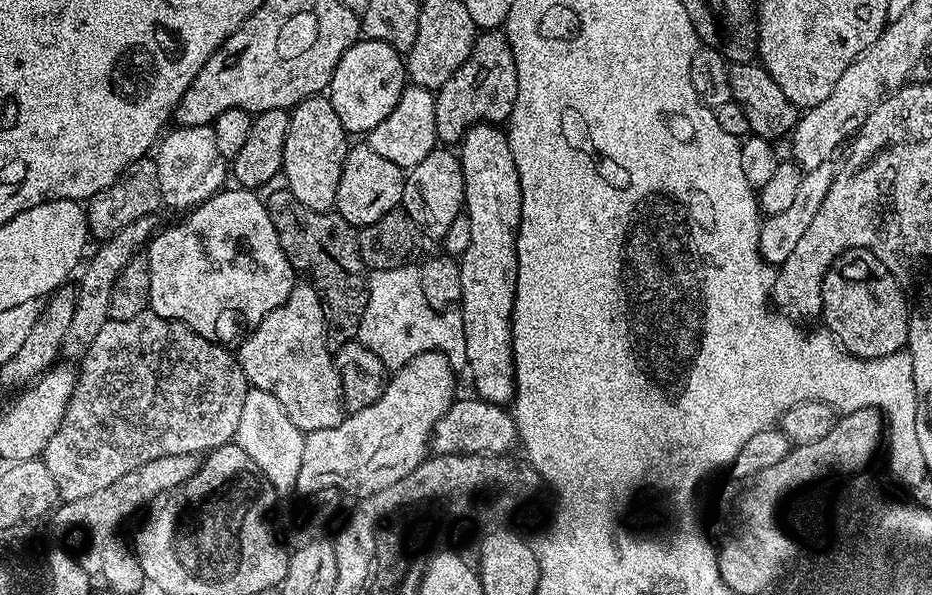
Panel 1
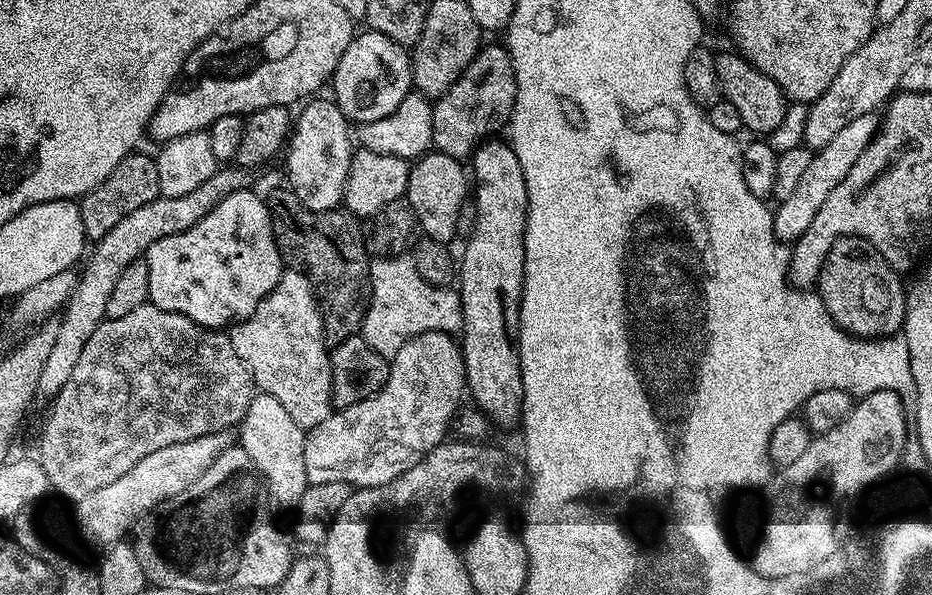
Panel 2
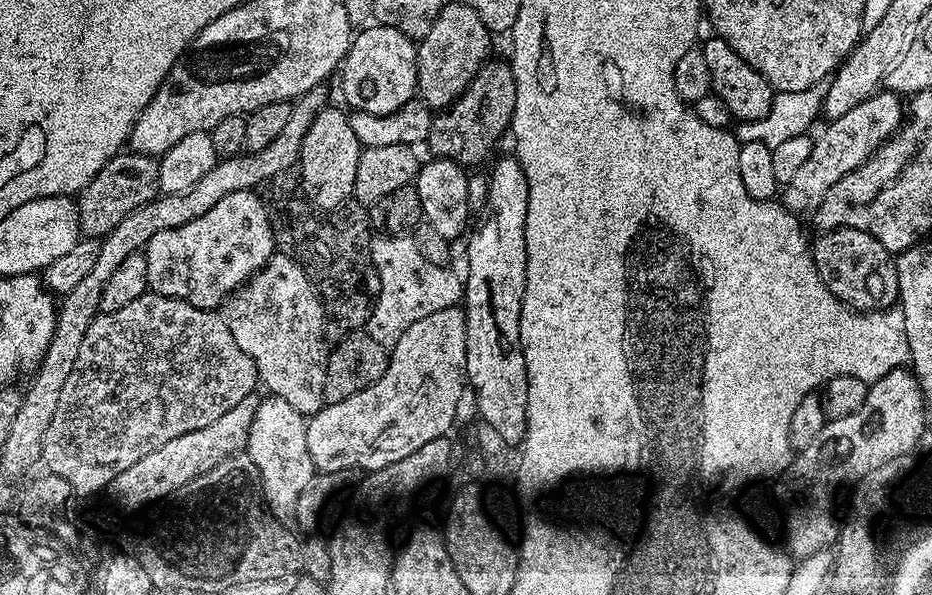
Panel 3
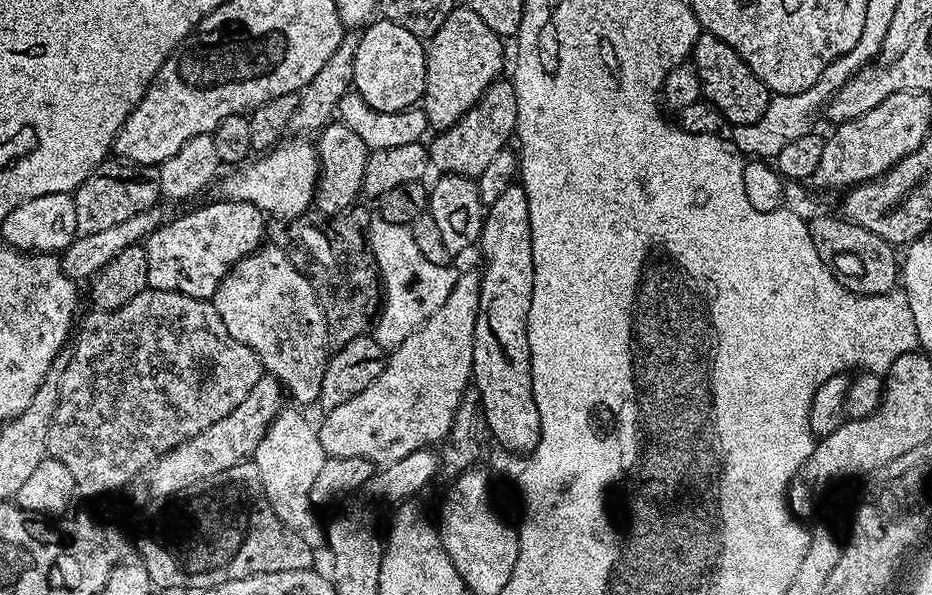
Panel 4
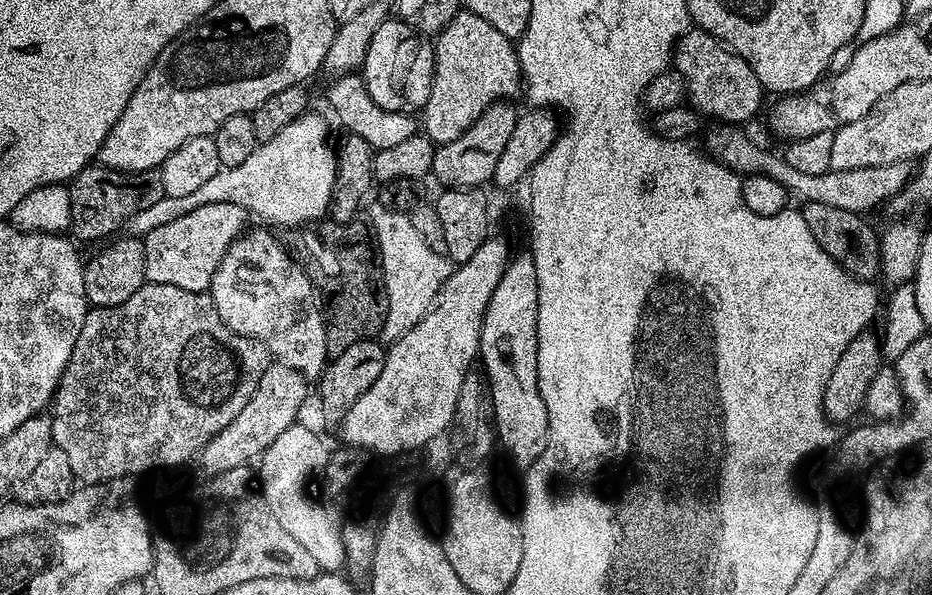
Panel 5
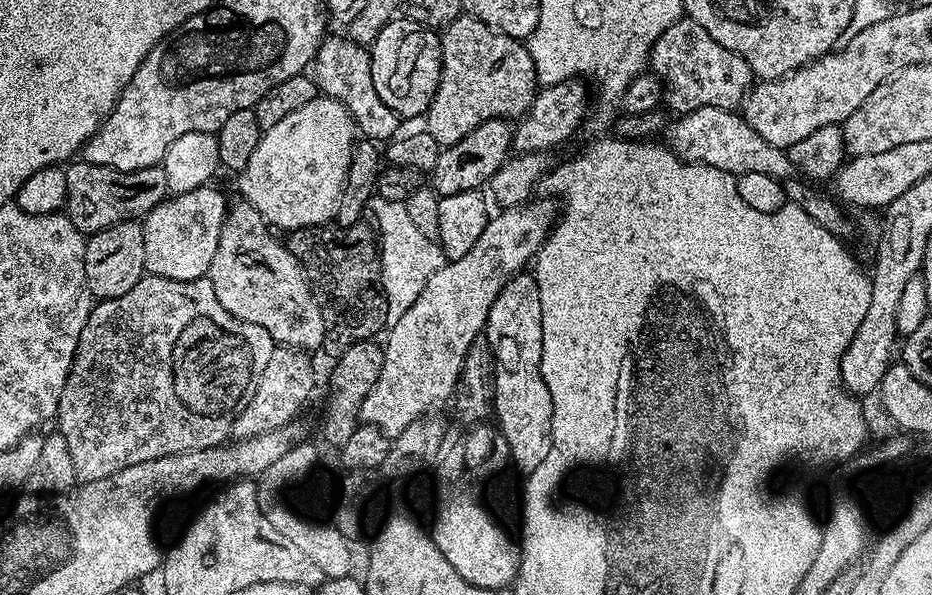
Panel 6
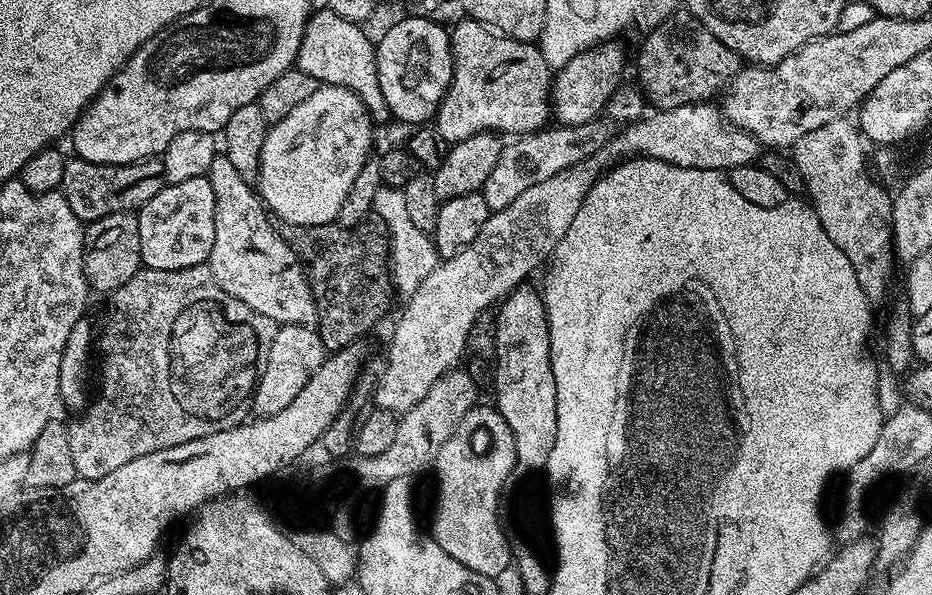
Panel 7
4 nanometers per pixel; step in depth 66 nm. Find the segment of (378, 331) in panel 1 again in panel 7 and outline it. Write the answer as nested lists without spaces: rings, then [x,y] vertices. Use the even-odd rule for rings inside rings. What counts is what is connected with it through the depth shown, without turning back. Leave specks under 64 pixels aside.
[[[381,183],[380,188],[374,194],[374,216],[388,227],[386,239],[388,242],[388,270],[392,273],[392,287],[395,295],[407,298],[430,278],[430,274],[438,267],[436,255],[436,242],[429,233],[418,230],[406,211],[406,194],[403,188],[392,188]]]

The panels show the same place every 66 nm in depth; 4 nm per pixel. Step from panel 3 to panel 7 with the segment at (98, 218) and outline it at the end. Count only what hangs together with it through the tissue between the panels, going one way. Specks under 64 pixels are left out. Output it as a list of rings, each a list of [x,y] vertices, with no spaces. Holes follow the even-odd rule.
[[[68,158],[64,162],[64,173],[59,191],[63,192],[70,210],[81,222],[106,218],[106,214],[136,212],[158,190],[165,186],[164,161],[160,158],[139,160],[133,164],[95,164],[79,158]]]

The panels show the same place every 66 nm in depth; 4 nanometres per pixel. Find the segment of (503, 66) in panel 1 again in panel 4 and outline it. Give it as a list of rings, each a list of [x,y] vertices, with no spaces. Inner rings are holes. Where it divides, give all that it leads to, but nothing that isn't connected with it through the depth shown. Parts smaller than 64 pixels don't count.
[[[504,78],[495,80],[458,123],[433,135],[436,137],[432,144],[427,145],[431,167],[440,174],[479,178],[482,170],[486,170],[488,163],[494,159],[494,154],[506,147],[508,139],[513,139],[517,122],[518,102],[511,83]]]

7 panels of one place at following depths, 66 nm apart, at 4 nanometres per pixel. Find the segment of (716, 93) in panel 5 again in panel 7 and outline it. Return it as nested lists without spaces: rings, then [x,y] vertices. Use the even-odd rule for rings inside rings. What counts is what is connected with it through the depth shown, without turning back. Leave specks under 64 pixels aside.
[[[687,10],[671,12],[649,32],[652,33],[645,38],[636,56],[635,79],[653,109],[711,101],[712,95],[727,89],[741,70],[741,56],[718,42],[700,19]]]

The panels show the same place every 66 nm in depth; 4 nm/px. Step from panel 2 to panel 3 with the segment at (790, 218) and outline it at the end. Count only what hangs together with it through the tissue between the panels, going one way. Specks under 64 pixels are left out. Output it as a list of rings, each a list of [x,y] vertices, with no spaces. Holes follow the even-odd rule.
[[[882,90],[868,100],[864,100],[853,110],[848,110],[846,114],[840,118],[831,121],[830,127],[826,136],[816,136],[813,141],[812,152],[810,158],[806,163],[802,164],[801,169],[796,170],[789,175],[790,182],[786,186],[782,202],[788,211],[794,214],[801,214],[800,212],[811,213],[815,211],[822,200],[826,198],[826,194],[842,180],[842,178],[849,176],[849,174],[856,172],[863,167],[869,159],[876,153],[881,145],[886,141],[891,140],[893,136],[898,133],[902,126],[902,104],[900,108],[901,97],[890,90]]]

